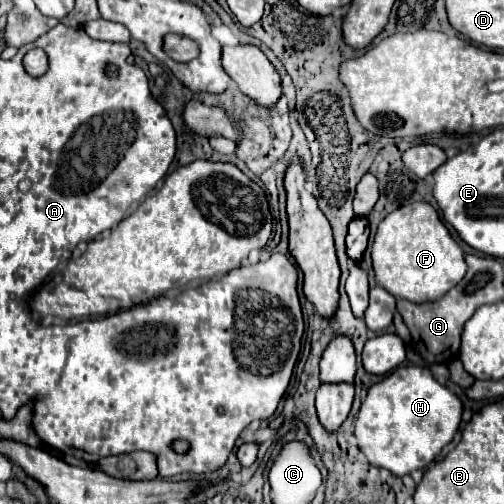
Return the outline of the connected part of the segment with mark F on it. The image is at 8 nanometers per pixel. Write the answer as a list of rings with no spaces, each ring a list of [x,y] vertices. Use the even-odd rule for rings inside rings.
[[[427,202],[401,206],[401,210],[387,214],[375,234],[371,258],[377,282],[395,298],[411,302],[439,300],[457,286],[467,272],[463,250],[449,236],[437,210]]]

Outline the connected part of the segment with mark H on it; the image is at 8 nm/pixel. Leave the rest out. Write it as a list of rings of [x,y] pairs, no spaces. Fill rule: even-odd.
[[[399,366],[387,378],[369,388],[367,398],[355,420],[355,436],[359,440],[359,448],[365,452],[367,460],[373,466],[387,468],[395,476],[405,476],[413,470],[423,470],[425,466],[429,466],[435,456],[453,440],[461,424],[461,412],[463,404],[457,394],[453,394],[447,386],[439,384],[427,366]]]

